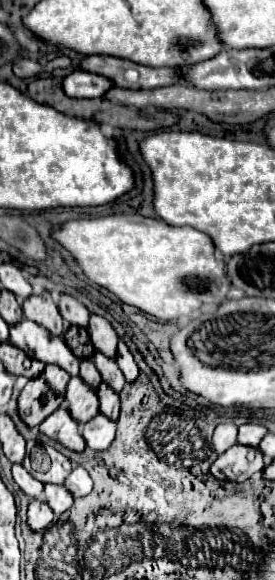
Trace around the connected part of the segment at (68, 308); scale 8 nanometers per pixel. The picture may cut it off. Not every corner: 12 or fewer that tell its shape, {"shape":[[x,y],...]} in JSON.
{"shape":[[61,294],[59,312],[67,324],[87,326],[89,310]]}

